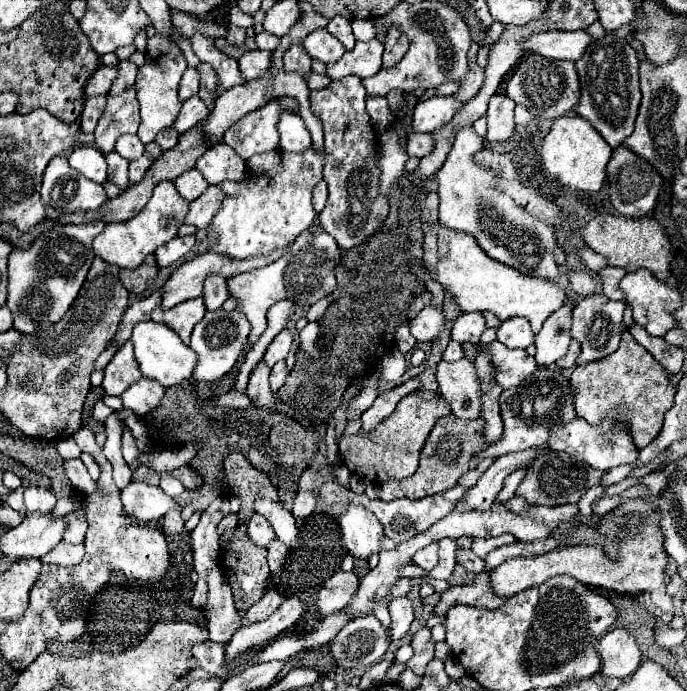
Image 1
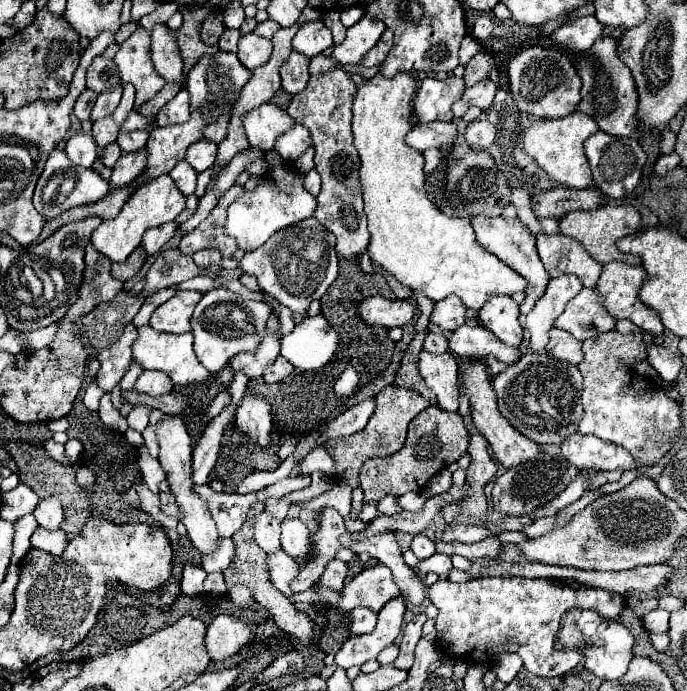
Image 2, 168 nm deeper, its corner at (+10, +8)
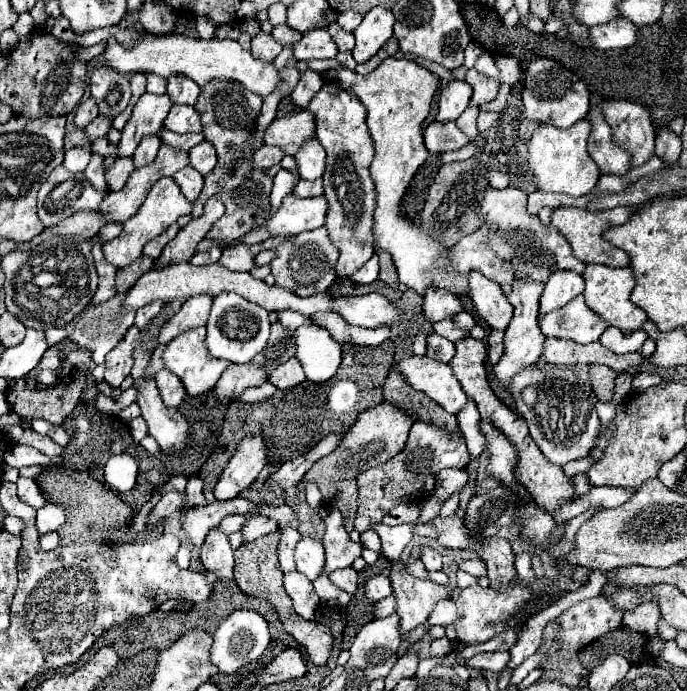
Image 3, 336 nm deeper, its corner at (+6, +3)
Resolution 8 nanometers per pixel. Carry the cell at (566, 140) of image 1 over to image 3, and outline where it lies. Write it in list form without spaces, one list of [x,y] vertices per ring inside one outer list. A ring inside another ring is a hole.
[[[587,119],[577,121],[569,129],[559,129],[553,125],[539,125],[529,141],[529,165],[537,177],[541,191],[565,193],[571,197],[583,197],[593,191],[599,181],[599,169],[587,153],[587,139],[591,133],[591,123]]]

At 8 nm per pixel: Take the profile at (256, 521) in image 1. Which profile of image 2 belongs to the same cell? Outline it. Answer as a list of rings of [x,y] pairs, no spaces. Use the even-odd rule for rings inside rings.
[[[259,514],[255,520],[255,542],[267,552],[275,554],[281,550],[281,522],[269,514]]]

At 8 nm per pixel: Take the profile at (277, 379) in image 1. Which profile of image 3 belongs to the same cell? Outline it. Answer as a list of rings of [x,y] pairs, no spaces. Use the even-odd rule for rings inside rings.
[[[291,357],[287,363],[283,363],[283,365],[273,369],[273,373],[269,375],[269,381],[277,389],[291,389],[291,387],[295,387],[295,385],[305,381],[305,373],[303,373],[299,361]]]

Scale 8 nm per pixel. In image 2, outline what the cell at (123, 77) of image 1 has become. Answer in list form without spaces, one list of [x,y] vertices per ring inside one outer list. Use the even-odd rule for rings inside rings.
[[[119,86],[117,90],[109,90],[105,94],[99,94],[99,98],[93,106],[93,112],[91,112],[91,120],[95,122],[95,120],[103,120],[103,118],[111,116],[121,100],[121,92],[123,92],[123,88]]]

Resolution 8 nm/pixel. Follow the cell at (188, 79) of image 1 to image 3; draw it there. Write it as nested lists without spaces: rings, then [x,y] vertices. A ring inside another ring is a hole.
[[[145,93],[137,101],[131,119],[121,131],[121,141],[117,145],[117,157],[133,157],[135,147],[145,135],[153,135],[153,133],[157,135],[157,131],[163,127],[163,121],[171,105],[173,101],[169,99],[169,95]]]

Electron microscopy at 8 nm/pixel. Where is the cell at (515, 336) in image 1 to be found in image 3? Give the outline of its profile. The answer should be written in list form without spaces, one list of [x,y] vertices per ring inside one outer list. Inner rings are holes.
[[[475,271],[469,279],[469,289],[469,297],[477,313],[487,321],[491,329],[505,333],[505,327],[509,327],[509,319],[513,317],[513,305],[505,299],[501,287],[495,281],[483,277],[479,271]]]

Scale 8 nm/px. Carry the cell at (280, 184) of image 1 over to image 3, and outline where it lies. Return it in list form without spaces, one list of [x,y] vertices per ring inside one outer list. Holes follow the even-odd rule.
[[[287,195],[281,207],[267,219],[267,231],[271,237],[289,237],[307,229],[317,229],[323,225],[327,211],[325,197],[301,199],[297,195]]]

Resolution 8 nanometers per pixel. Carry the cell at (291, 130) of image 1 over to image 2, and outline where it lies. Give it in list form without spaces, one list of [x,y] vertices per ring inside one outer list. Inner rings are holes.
[[[297,124],[281,140],[277,140],[275,150],[281,154],[281,158],[285,162],[293,162],[299,156],[303,156],[309,146],[311,146],[311,134],[309,134],[309,130],[305,126],[301,126],[301,124]]]

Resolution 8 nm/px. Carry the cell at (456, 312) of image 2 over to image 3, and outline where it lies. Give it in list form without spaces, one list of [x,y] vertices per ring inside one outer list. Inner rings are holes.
[[[429,289],[423,297],[423,313],[429,321],[451,321],[457,313],[463,311],[463,303],[449,291]]]

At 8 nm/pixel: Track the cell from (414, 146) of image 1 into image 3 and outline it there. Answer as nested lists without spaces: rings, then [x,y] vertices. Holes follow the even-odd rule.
[[[433,121],[425,129],[425,147],[429,153],[445,153],[445,151],[457,151],[469,143],[467,135],[455,125],[455,121],[437,123]]]

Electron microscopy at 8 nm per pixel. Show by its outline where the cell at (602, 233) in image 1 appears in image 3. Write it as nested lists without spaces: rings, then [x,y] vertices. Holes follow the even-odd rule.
[[[559,207],[551,215],[551,225],[569,241],[573,255],[583,263],[601,263],[601,265],[613,265],[613,267],[627,267],[629,257],[625,251],[613,247],[609,241],[605,241],[605,231],[613,225],[623,225],[631,217],[631,211],[627,207],[615,207],[609,211],[585,211],[577,207]]]

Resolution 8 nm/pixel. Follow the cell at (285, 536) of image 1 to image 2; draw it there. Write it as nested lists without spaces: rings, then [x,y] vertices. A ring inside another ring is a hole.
[[[283,520],[281,522],[281,544],[283,550],[297,560],[299,564],[305,564],[303,560],[309,554],[311,548],[311,538],[309,538],[309,528],[301,520]]]

